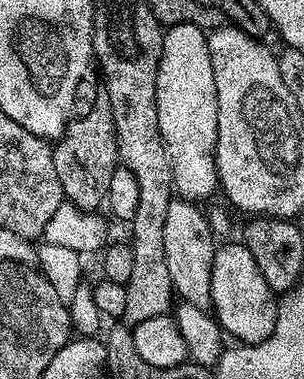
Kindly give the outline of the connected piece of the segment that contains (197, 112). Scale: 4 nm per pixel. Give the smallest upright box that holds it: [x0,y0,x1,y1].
[156,24,219,202]

